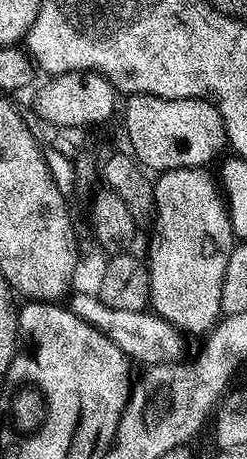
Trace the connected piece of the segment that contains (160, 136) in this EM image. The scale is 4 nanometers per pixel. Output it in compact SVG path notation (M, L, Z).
M127 95L125 101L127 104L122 104L121 115L123 111L123 123L127 126L127 139L131 142L130 150L133 152L134 158L138 160L144 168L150 169L152 167L155 173L162 173L164 171L172 171L173 169L185 169L186 167L197 167L200 169L206 168L207 162L218 153L222 147L228 146L227 142L227 130L223 124L223 119L219 116L219 111L215 107L214 103L205 99L162 99L156 95Z

